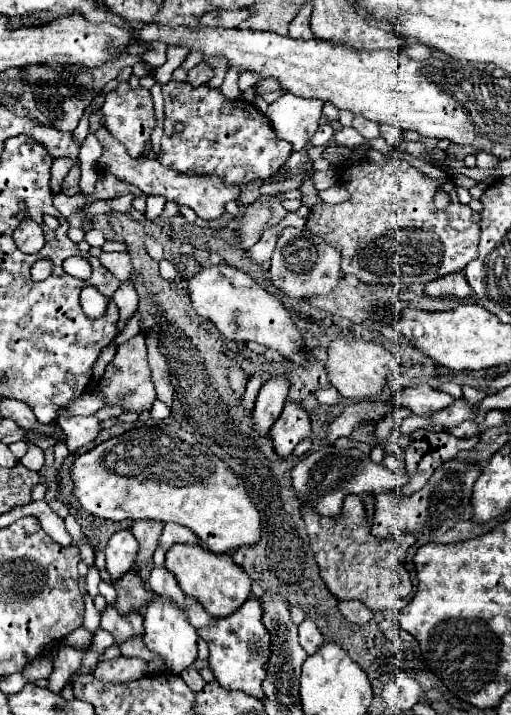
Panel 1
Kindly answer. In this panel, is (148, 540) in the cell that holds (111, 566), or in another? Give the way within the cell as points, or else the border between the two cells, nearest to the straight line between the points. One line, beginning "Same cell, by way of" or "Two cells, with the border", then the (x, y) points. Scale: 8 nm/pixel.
Two cells, with the border (130, 528), (131, 531), (134, 533), (136, 540), (138, 540), (139, 544), (139, 550), (137, 556), (135, 557), (135, 565), (137, 566), (136, 570)

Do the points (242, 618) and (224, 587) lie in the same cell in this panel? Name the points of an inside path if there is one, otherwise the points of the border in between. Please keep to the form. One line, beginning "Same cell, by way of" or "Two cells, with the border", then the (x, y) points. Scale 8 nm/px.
Two cells, with the border (190, 600), (196, 599), (200, 602), (208, 611), (208, 614), (216, 618), (225, 618), (238, 610), (252, 596)

